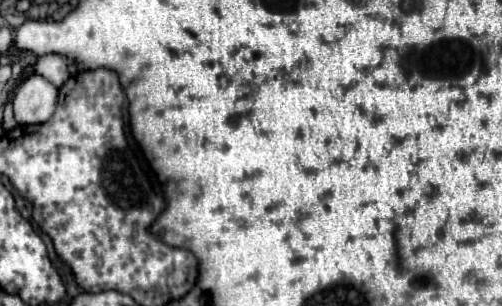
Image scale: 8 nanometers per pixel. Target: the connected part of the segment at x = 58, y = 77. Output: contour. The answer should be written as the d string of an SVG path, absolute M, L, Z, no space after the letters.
M47 54L41 56L33 68L33 72L39 72L41 76L47 76L47 80L51 80L57 88L69 78L69 72L65 74L65 56L61 54Z

